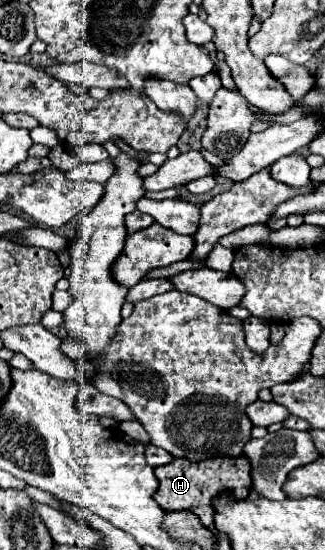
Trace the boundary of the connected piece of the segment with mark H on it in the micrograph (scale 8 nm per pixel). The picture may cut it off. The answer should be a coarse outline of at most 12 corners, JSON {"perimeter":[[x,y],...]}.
{"perimeter":[[241,457],[173,459],[155,467],[155,501],[191,509],[215,533],[211,499],[251,491]]}

